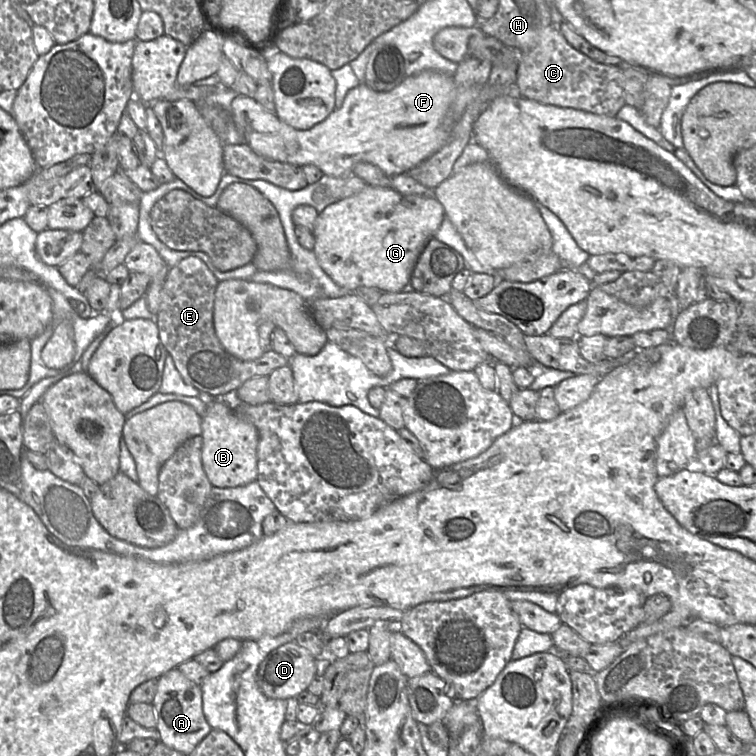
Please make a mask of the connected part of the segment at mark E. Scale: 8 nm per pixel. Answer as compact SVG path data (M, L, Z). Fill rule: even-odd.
M187 257L176 266L169 268L161 292L156 324L159 330L159 339L172 357L175 367L183 380L204 395L227 398L234 395L235 391L246 381L255 377L268 377L274 370L289 364L289 359L273 350L265 350L261 357L251 361L243 361L229 354L223 348L213 324L213 308L217 284L218 281L211 271L196 257Z

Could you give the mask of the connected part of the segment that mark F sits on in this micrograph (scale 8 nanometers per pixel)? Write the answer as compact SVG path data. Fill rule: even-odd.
M423 71L406 76L394 89L378 92L360 83L351 89L341 108L335 109L324 121L308 130L297 130L260 105L254 98L238 94L231 103L231 115L236 129L242 135L243 143L255 153L267 159L297 166L313 164L324 175L347 178L353 175L358 162L368 162L379 167L386 175L394 176L409 170L438 152L449 140L454 121L449 116L455 99L453 77L435 71Z

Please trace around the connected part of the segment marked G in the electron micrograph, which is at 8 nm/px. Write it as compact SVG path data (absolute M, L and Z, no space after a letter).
M367 184L365 188L351 197L341 199L338 202L330 204L321 213L318 214L315 221L312 234L315 239L315 245L313 252L317 258L317 261L323 271L340 287L346 289L348 292L352 292L358 287L365 286L376 288L382 292L397 293L404 291L410 284L410 279L417 263L417 260L423 252L428 241L435 236L435 233L440 228L444 219L445 212L443 205L435 197L424 197L419 195L403 195L398 191L380 186L372 186Z

